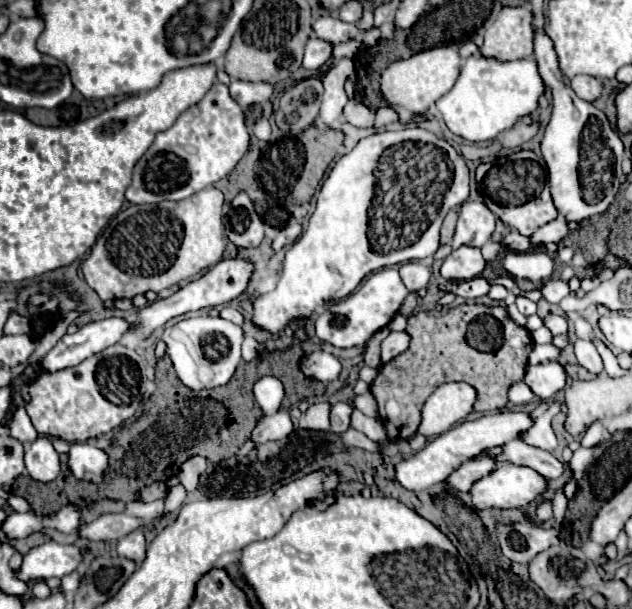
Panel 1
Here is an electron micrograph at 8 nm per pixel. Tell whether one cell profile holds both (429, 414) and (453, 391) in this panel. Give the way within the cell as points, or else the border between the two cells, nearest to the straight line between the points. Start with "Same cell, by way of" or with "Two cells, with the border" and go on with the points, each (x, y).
Same cell, by way of (442, 401)

